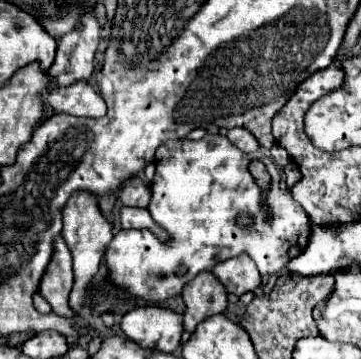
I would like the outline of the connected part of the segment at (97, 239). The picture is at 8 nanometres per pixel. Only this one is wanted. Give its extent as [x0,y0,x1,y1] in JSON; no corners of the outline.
[61,191,113,311]

